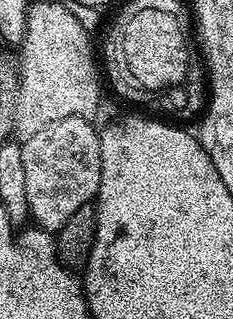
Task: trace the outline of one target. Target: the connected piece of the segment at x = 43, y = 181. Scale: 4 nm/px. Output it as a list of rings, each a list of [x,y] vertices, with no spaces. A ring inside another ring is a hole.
[[[70,116],[49,122],[37,134],[22,141],[25,166],[25,194],[29,216],[44,232],[58,232],[81,206],[98,197],[101,186],[101,142],[97,128],[86,116]]]

